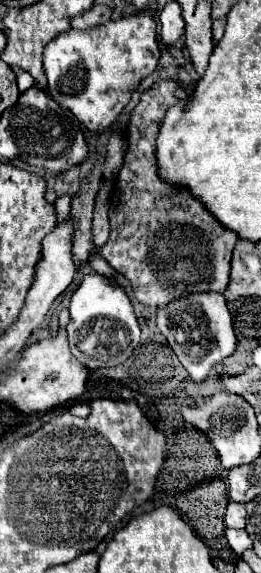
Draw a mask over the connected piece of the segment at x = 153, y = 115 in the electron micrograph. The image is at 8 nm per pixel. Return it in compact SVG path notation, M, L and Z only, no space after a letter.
M159 80L147 92L141 94L141 100L135 106L127 124L129 150L125 154L125 164L117 176L109 202L109 240L105 246L99 248L99 254L107 260L107 264L131 282L135 298L151 308L157 308L193 292L223 292L229 278L231 252L237 242L235 232L229 232L227 228L219 226L215 218L189 192L177 192L165 182L161 182L157 176L155 138L159 134L159 124L167 108L183 98L187 98L187 94L173 80Z

